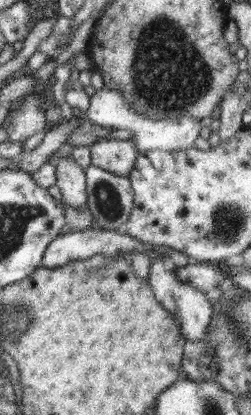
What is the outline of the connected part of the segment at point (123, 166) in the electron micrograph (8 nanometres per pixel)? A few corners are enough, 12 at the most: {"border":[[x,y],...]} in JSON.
{"border":[[123,135],[91,144],[92,166],[129,178],[138,150]]}

